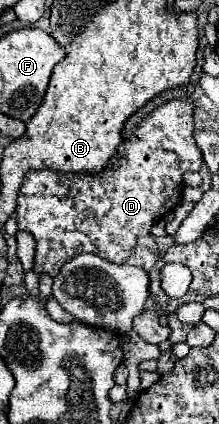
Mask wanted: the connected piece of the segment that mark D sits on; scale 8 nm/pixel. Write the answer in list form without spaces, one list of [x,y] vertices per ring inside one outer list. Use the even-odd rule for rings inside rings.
[[[183,97],[183,99],[171,99],[159,107],[155,107],[145,119],[141,119],[141,123],[137,125],[137,129],[129,135],[129,139],[123,139],[121,147],[117,149],[115,157],[109,159],[109,165],[101,171],[101,173],[87,173],[87,175],[81,175],[81,173],[57,173],[57,171],[51,171],[51,169],[39,169],[39,171],[29,171],[25,175],[25,181],[19,189],[19,197],[17,197],[17,223],[19,223],[19,229],[21,231],[29,231],[35,241],[37,241],[37,253],[35,253],[35,265],[33,265],[33,271],[37,275],[41,273],[47,273],[51,277],[55,277],[59,273],[59,269],[71,261],[73,257],[81,255],[81,253],[93,253],[93,255],[99,255],[111,263],[117,263],[117,265],[123,265],[127,261],[127,257],[131,255],[131,251],[135,249],[137,245],[137,239],[143,237],[143,235],[149,235],[149,229],[151,225],[155,225],[159,219],[163,219],[167,213],[171,213],[179,203],[181,203],[181,193],[183,193],[183,173],[185,171],[199,171],[199,167],[203,165],[203,153],[201,149],[197,147],[195,139],[193,139],[193,131],[195,131],[195,123],[193,123],[193,101],[191,97]]]

